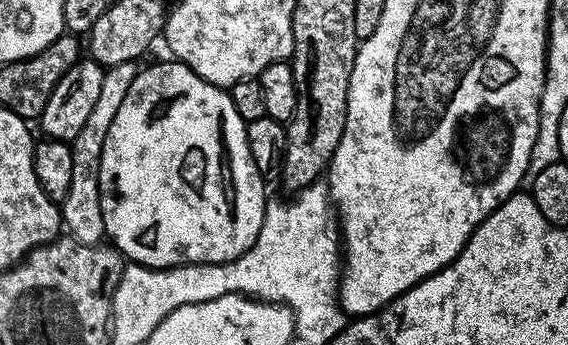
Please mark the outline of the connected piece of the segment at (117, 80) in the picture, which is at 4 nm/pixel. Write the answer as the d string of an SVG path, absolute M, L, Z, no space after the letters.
M136 61L115 64L106 69L103 76L103 89L99 92L99 101L91 111L87 124L79 131L79 136L72 140L71 156L71 192L67 192L65 201L60 203L61 221L68 237L83 244L98 244L106 237L103 224L103 208L99 204L99 168L103 156L103 140L107 140L107 131L111 129L111 120L119 113L119 104L127 97L127 88L135 80L139 69Z

